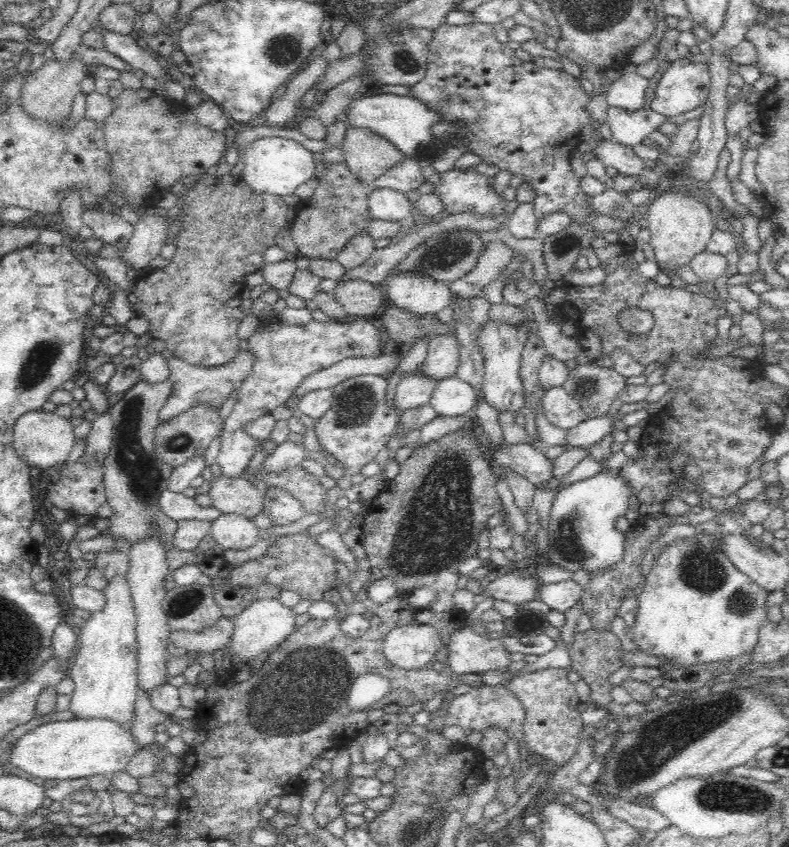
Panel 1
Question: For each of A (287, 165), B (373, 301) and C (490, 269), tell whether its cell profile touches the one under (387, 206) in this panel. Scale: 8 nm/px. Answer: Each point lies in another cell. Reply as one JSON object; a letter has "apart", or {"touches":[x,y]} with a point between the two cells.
{"A":"apart","B":"apart","C":"apart"}

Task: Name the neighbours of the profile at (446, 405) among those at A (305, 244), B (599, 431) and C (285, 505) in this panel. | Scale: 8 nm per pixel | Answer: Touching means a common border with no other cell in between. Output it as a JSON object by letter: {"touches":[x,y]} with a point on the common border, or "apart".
{"A":"apart","B":"apart","C":"apart"}

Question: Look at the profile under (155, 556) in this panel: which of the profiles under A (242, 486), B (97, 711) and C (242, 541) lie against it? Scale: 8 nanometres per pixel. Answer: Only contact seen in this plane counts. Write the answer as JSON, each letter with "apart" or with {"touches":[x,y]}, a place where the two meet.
{"A":"apart","B":{"touches":[135,629]},"C":"apart"}

